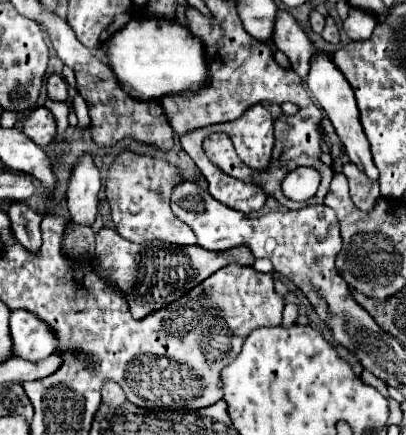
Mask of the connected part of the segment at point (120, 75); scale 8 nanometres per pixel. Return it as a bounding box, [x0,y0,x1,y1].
[105,17,209,99]

